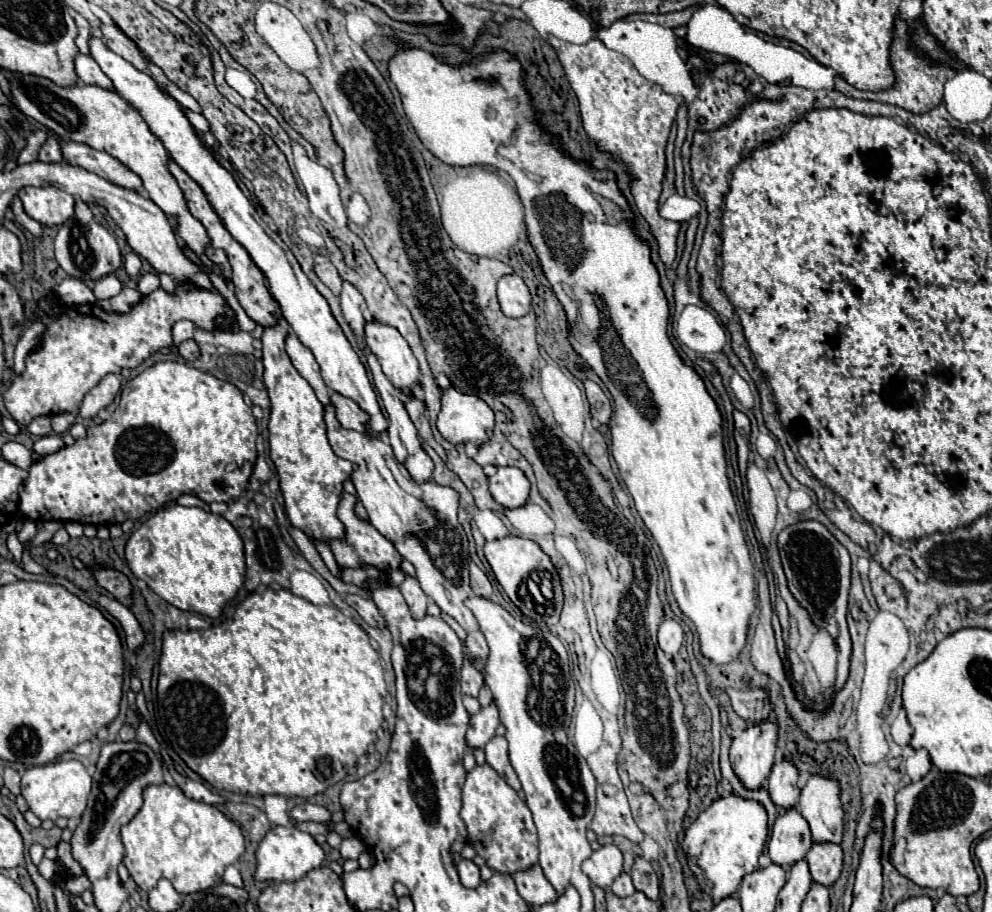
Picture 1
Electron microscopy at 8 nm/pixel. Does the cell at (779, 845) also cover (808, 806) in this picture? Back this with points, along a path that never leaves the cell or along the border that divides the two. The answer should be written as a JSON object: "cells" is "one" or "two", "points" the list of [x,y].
{"cells":"two","points":[[796,806],[796,809],[800,811],[800,813],[806,818],[806,821],[808,821],[809,823],[809,830],[811,831],[813,842]]}

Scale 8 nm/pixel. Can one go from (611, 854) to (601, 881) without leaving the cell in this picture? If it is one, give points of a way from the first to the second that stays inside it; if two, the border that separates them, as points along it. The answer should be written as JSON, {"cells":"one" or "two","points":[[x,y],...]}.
{"cells":"one","points":[[603,868]]}

